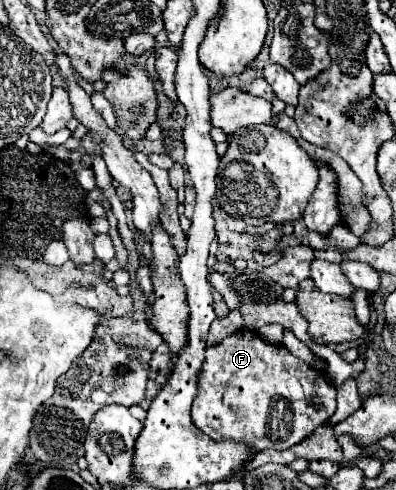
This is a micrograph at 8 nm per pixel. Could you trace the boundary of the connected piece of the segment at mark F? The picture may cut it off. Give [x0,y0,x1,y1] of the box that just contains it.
[192,330,336,450]

